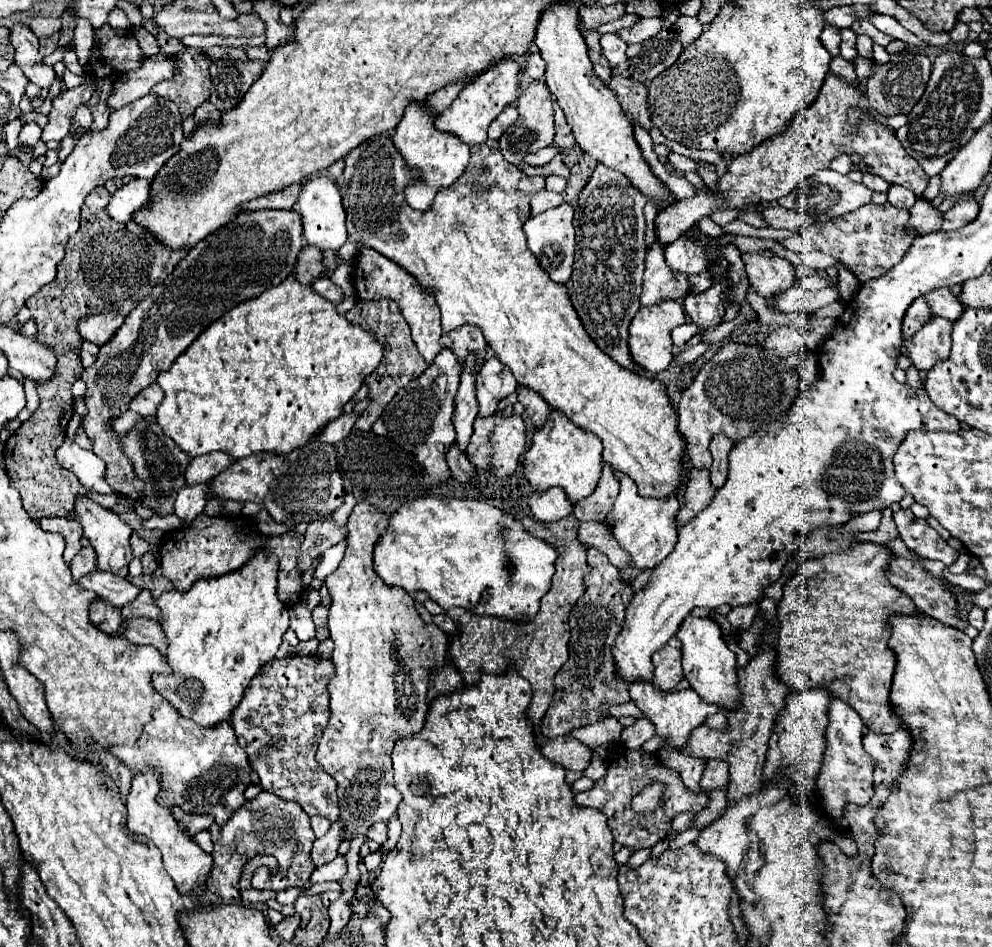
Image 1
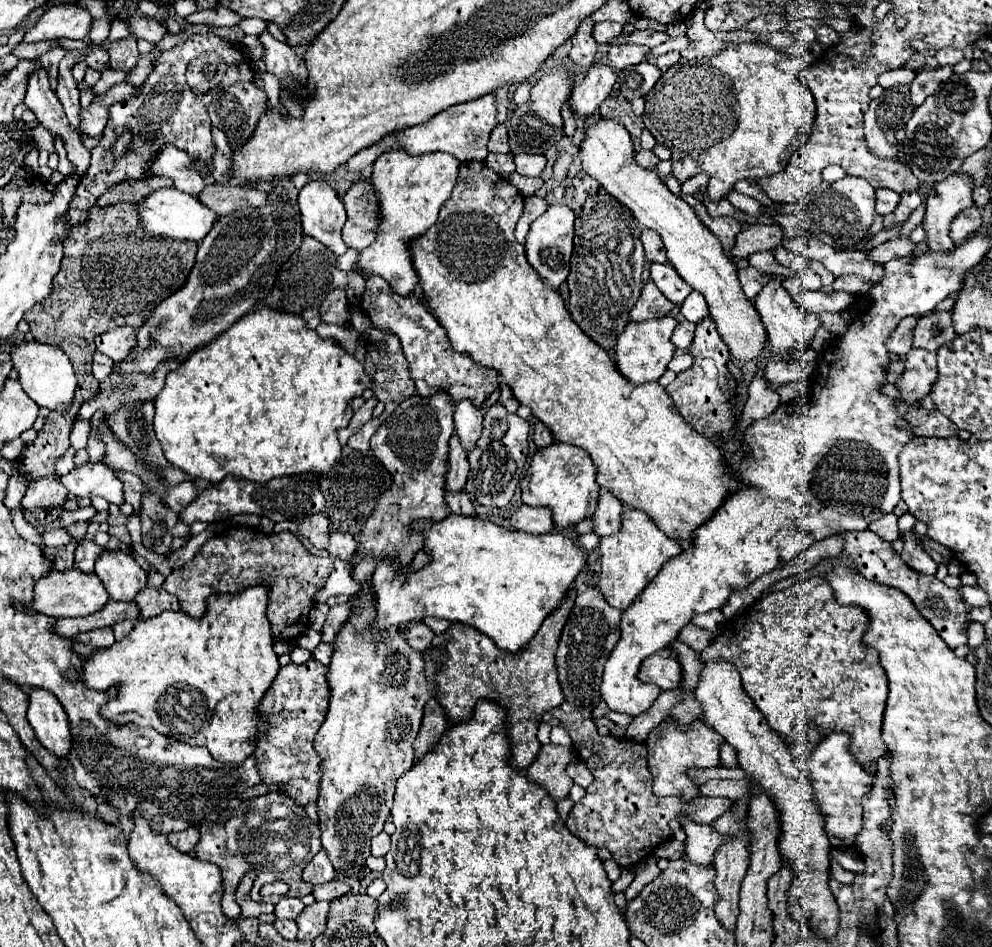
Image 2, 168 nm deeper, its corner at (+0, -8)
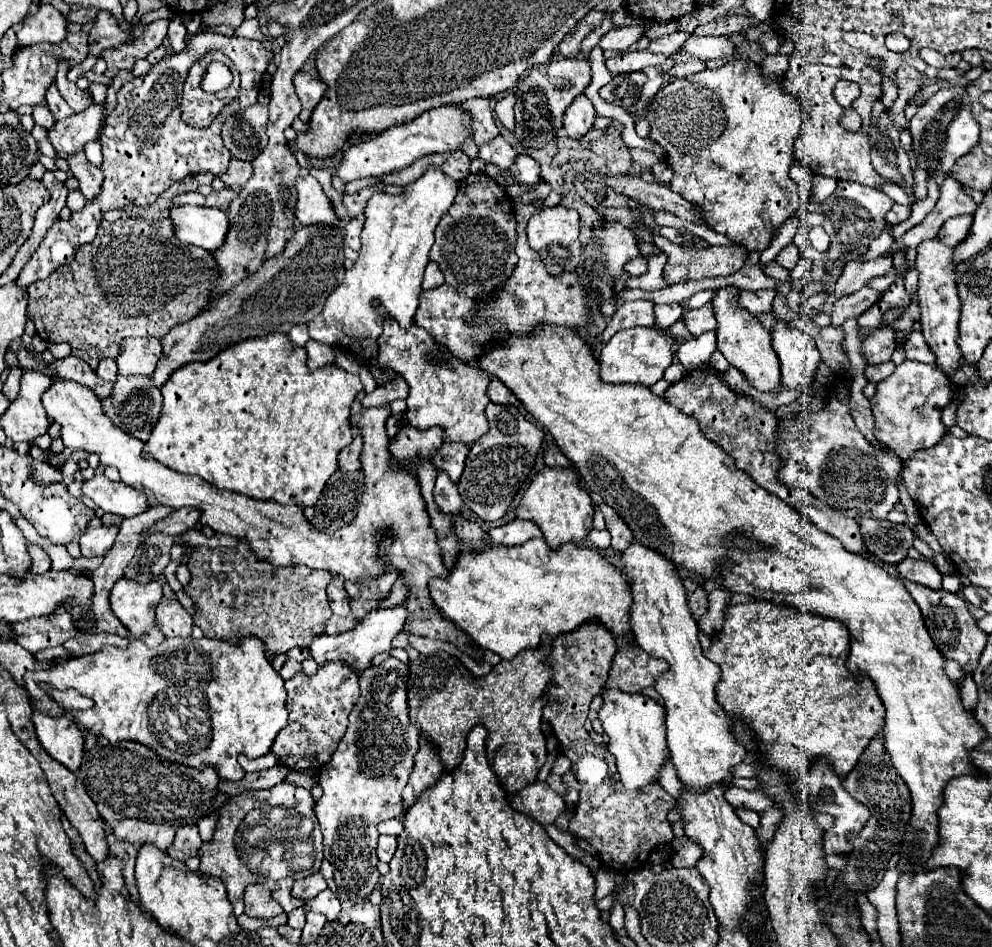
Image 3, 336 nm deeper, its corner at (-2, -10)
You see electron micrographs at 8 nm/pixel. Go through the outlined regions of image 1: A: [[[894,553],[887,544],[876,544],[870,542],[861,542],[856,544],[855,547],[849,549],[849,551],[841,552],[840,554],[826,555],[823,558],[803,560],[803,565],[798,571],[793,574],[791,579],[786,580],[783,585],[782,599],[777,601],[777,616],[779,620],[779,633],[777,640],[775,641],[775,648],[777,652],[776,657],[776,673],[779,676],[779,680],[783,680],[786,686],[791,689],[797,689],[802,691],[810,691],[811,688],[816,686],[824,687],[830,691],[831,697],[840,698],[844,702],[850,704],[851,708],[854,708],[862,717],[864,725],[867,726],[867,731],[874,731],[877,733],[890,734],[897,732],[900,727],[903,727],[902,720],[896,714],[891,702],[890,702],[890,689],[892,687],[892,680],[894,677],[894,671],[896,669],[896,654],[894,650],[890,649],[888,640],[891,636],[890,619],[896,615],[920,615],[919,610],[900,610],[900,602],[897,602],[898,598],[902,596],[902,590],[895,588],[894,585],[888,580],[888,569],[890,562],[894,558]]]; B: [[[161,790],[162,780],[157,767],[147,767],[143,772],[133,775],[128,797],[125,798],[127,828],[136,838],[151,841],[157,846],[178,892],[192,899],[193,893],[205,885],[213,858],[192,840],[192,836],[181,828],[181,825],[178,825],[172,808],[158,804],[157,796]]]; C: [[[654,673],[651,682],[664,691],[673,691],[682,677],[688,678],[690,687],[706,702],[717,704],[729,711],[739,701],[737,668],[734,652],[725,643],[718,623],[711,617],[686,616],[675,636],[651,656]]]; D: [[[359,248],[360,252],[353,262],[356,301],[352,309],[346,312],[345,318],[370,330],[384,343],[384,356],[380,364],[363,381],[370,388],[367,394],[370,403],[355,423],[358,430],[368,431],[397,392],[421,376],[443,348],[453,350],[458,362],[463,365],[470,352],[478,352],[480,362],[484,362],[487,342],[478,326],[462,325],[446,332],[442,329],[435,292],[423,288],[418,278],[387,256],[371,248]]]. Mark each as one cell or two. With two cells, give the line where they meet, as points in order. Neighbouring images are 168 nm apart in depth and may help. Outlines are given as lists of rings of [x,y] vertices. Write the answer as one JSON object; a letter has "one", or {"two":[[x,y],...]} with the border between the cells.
{"A":"one","B":"one","C":{"two":[[674,637],[680,643],[680,663],[684,676]]},"D":{"two":[[356,299],[395,299],[410,328],[413,344],[428,364]]}}

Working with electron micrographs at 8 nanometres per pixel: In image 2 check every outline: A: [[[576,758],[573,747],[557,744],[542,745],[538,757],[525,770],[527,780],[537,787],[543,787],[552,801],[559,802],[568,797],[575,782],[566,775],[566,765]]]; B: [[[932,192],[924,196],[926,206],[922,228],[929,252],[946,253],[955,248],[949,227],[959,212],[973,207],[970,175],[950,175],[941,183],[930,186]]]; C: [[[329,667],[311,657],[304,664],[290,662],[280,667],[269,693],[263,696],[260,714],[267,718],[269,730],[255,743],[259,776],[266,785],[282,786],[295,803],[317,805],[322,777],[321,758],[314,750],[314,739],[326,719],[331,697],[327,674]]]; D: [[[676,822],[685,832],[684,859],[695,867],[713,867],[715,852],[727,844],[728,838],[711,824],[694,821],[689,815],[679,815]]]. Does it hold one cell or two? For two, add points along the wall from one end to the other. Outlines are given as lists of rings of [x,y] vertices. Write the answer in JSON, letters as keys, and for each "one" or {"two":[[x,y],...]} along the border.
{"A":"one","B":"one","C":"one","D":"one"}

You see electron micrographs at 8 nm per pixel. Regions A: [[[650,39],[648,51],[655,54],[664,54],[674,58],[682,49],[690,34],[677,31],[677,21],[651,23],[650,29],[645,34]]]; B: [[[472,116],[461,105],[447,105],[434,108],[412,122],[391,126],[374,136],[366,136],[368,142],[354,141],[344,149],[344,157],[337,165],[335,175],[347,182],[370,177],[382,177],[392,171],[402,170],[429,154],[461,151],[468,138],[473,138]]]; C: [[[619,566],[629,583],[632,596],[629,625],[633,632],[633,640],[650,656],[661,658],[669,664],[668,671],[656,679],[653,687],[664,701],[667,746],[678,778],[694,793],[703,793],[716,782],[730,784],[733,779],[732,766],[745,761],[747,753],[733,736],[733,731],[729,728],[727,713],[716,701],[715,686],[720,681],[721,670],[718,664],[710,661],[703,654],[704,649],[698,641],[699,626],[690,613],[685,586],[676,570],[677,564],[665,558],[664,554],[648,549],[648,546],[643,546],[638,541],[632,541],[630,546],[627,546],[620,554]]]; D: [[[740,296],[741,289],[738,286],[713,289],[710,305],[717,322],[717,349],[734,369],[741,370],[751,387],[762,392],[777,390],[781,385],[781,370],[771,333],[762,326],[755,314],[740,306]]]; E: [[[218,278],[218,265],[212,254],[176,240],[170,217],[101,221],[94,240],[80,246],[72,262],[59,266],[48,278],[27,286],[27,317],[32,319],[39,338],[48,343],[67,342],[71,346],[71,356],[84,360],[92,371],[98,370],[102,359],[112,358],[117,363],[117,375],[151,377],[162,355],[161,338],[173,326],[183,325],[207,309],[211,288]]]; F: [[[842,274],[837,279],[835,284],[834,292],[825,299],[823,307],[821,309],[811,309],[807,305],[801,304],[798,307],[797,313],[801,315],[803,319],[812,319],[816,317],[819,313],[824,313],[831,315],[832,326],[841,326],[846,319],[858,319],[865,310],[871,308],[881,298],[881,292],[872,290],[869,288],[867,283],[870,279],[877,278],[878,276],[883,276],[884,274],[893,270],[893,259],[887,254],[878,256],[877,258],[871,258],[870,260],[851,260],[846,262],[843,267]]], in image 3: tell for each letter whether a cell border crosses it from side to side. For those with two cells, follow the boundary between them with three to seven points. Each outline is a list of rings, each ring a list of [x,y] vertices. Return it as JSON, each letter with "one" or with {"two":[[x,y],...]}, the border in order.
{"A":{"two":[[677,31],[663,35],[650,39]]},"B":"one","C":"one","D":"one","E":{"two":[[160,339],[154,336],[123,338],[118,343],[119,349],[115,358]]},"F":{"two":[[867,285],[838,297],[832,303],[831,314]]}}

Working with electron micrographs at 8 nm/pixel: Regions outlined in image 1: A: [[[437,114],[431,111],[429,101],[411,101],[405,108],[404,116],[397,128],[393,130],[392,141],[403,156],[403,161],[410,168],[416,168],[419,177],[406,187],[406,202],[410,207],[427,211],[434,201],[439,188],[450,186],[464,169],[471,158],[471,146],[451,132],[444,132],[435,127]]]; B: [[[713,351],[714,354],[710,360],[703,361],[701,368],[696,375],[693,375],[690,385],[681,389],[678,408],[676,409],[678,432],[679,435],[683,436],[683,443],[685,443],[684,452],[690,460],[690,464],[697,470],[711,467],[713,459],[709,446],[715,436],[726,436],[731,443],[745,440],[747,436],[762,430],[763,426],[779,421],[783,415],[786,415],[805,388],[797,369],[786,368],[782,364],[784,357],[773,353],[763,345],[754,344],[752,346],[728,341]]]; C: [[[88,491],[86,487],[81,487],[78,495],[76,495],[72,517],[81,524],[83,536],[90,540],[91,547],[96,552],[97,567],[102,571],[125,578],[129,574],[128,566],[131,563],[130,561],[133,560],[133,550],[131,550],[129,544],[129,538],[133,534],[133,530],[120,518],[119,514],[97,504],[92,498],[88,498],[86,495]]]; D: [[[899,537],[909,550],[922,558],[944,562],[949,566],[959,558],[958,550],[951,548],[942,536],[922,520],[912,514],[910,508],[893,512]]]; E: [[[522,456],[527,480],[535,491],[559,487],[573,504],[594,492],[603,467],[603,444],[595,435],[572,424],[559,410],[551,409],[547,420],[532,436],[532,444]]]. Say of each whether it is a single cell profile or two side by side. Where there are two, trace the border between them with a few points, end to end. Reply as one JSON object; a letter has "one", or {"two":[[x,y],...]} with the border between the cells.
{"A":"one","B":"one","C":"one","D":"one","E":"one"}

